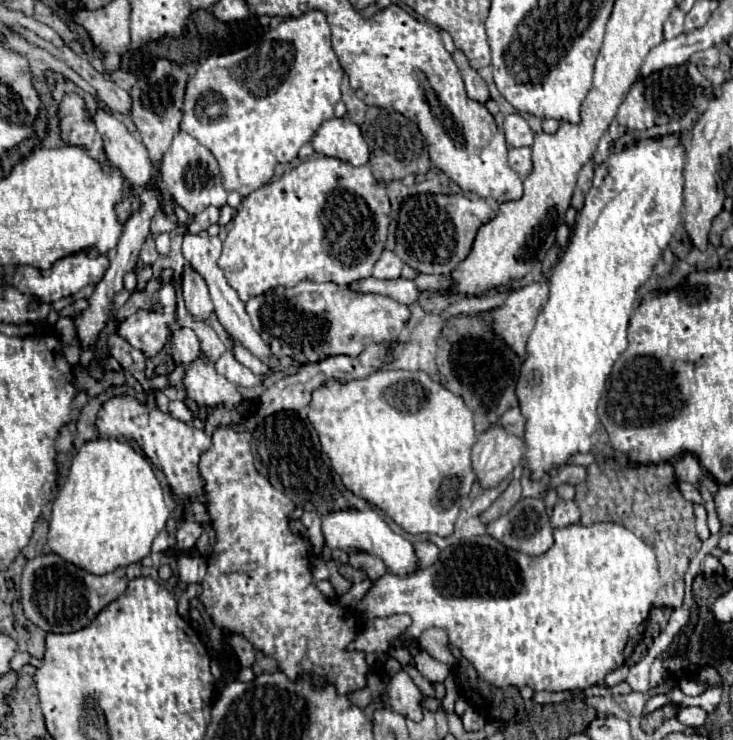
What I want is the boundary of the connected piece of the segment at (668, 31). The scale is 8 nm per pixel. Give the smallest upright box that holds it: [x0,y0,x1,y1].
[664,8,684,40]

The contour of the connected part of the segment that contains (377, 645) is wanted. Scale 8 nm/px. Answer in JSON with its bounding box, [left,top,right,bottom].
[348,616,412,652]

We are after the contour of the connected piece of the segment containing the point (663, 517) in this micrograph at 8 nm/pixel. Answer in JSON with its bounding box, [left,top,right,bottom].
[574,438,702,610]

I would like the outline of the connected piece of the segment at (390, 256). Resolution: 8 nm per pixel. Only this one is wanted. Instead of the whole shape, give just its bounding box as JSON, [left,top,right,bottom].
[374,250,402,280]

